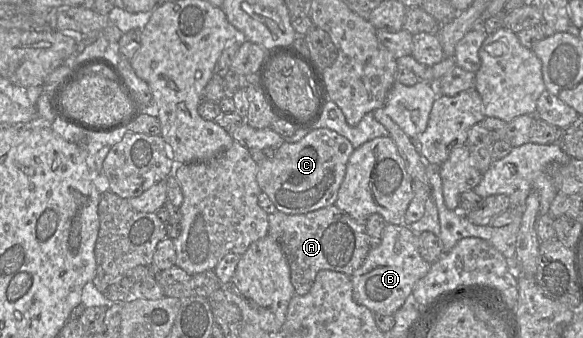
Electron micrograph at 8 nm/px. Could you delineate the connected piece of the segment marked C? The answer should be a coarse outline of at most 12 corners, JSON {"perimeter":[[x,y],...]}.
{"perimeter":[[314,129],[258,162],[277,210],[334,205],[353,151]]}

